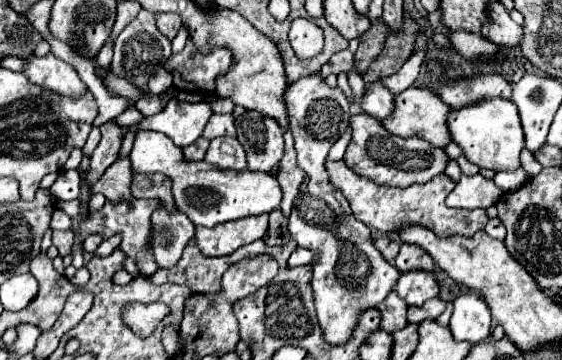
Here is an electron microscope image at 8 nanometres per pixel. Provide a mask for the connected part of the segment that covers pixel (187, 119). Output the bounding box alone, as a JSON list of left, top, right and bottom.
[139,99,211,147]

